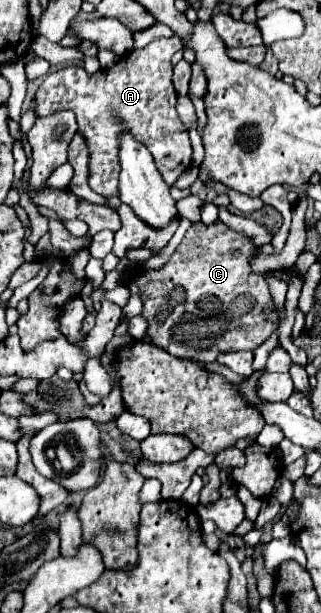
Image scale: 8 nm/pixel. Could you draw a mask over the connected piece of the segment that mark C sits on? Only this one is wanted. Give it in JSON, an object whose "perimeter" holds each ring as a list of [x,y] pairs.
{"perimeter":[[[223,222],[191,224],[187,236],[161,270],[139,270],[137,284],[145,302],[143,316],[151,322],[149,340],[177,358],[191,358],[199,362],[215,362],[223,352],[223,340],[225,352],[255,350],[257,346],[261,346],[277,330],[279,314],[265,280],[271,270],[263,274],[255,274],[251,270],[251,260],[255,258],[255,254],[257,246],[249,242],[245,234],[229,230],[229,226],[225,226]]]}

